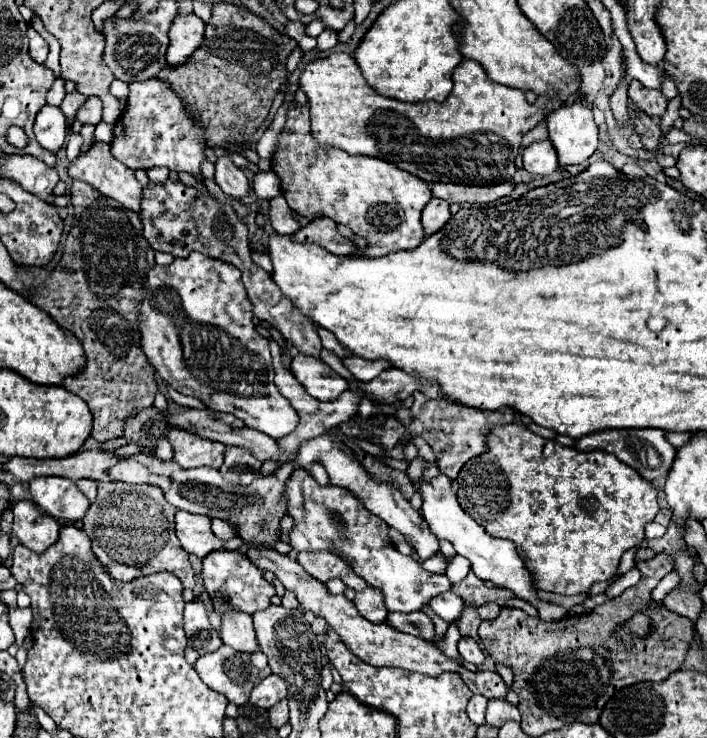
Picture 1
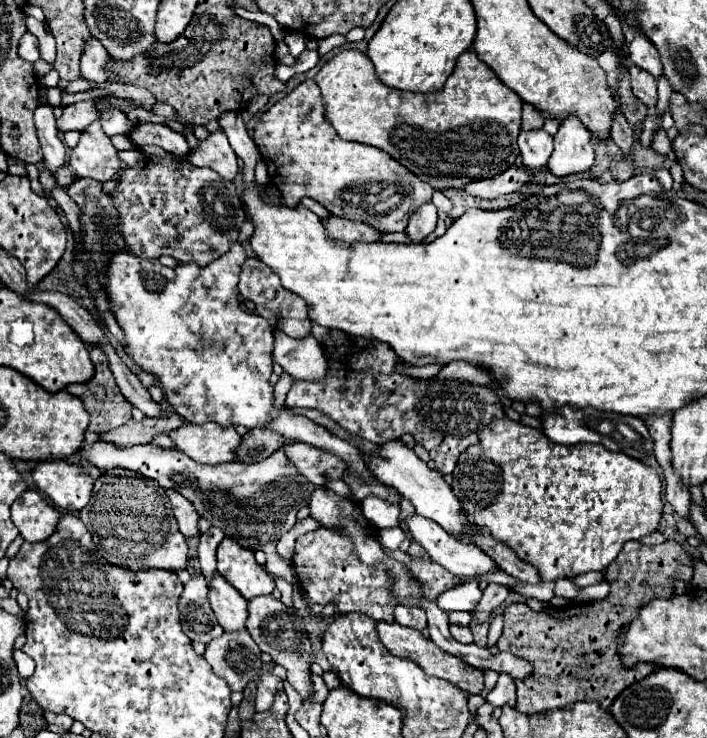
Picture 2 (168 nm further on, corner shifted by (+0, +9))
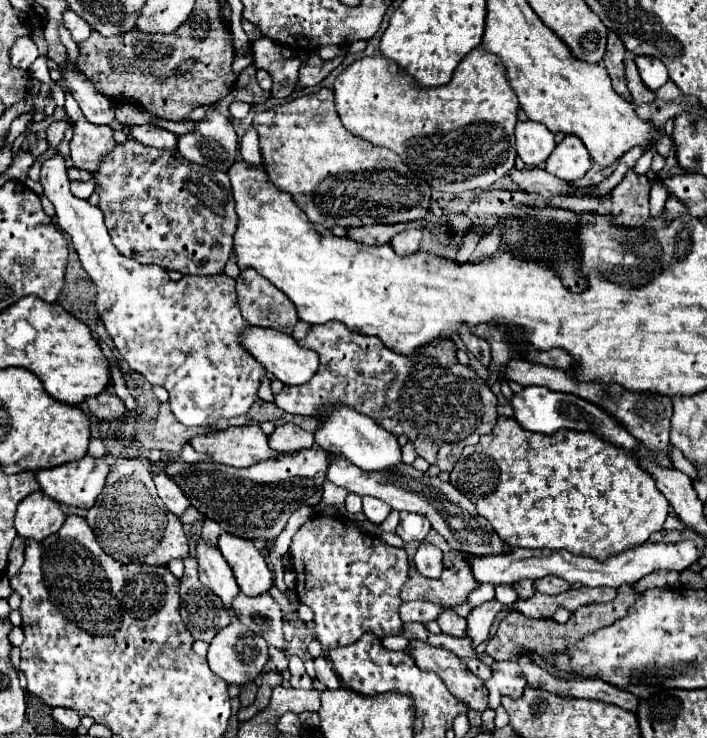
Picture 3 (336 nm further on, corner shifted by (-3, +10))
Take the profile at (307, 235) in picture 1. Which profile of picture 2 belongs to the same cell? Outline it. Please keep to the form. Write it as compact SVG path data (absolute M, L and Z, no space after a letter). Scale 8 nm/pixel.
M327 217L321 221L325 233L331 239L339 239L339 241L347 241L347 243L375 243L379 239L379 231L375 231L373 227L369 227L367 223L357 223L357 221L349 221L349 219L341 219L341 217Z

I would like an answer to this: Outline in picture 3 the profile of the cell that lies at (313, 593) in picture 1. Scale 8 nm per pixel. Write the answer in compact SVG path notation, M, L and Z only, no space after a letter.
M410 640L406 652L410 652L416 658L420 670L436 672L448 686L450 694L460 702L464 702L470 710L476 712L486 710L488 698L486 698L484 682L478 676L474 676L466 668L466 662L458 660L454 652L430 646L420 640Z

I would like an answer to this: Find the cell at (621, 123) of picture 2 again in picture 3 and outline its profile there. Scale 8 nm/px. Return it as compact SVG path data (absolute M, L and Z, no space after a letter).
M630 170L612 190L612 224L622 228L642 226L642 222L648 218L648 194L650 180L646 176L636 176Z

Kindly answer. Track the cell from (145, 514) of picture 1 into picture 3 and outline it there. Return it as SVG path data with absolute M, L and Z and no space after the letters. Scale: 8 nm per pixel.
M118 458L112 464L112 472L106 480L98 502L88 510L88 524L96 534L98 544L106 554L118 562L144 562L144 564L168 564L174 558L188 556L188 538L182 530L178 516L170 514L162 506L156 486L152 482L150 462L144 458Z

